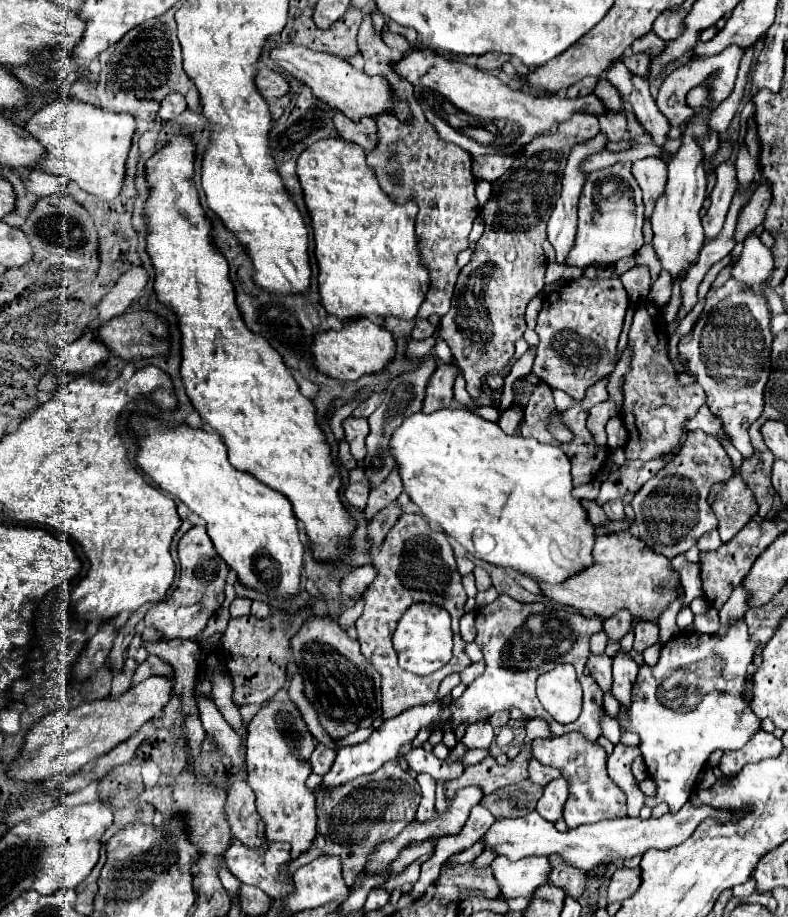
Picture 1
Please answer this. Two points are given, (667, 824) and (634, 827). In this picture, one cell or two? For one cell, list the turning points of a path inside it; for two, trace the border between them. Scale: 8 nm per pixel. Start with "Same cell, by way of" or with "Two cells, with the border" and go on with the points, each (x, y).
Same cell, by way of (650, 827)

